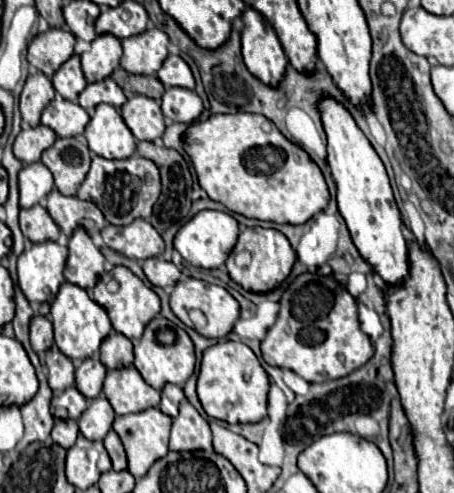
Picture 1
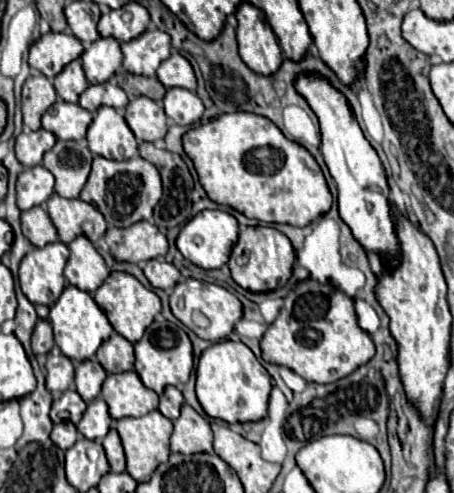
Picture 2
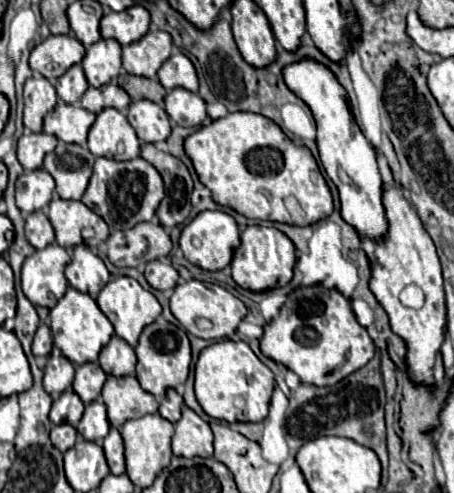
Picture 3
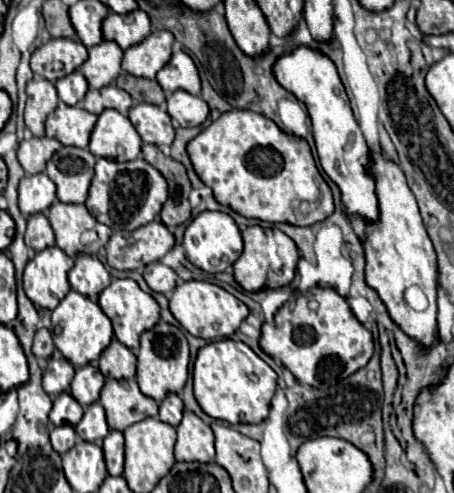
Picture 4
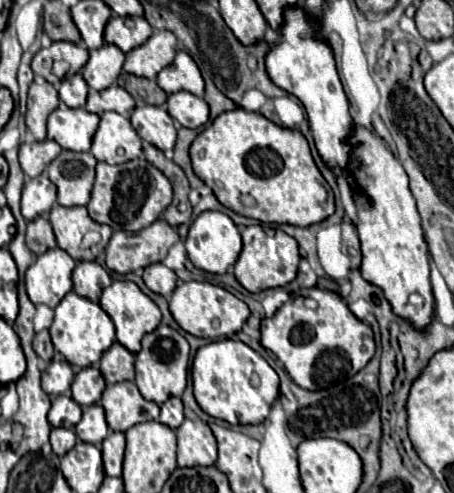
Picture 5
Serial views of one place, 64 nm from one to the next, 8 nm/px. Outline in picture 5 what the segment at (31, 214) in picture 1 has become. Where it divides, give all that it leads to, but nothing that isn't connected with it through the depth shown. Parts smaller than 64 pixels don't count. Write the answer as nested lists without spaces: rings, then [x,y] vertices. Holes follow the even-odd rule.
[[[38,216],[28,222],[26,244],[34,254],[44,254],[50,248],[56,248],[56,238],[50,222],[44,216]]]

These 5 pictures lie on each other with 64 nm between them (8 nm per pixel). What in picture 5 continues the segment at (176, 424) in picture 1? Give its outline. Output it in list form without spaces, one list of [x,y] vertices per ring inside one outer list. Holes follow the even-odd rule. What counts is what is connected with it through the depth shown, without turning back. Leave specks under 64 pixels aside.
[[[184,418],[178,434],[178,466],[210,466],[216,462],[216,438],[202,420]]]

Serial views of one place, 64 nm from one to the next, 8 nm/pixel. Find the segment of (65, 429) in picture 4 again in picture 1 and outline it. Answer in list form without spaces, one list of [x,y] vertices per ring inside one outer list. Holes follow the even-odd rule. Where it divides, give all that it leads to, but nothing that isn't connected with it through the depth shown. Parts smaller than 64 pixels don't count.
[[[60,420],[52,428],[52,440],[62,448],[72,448],[78,436],[78,424],[74,420]]]

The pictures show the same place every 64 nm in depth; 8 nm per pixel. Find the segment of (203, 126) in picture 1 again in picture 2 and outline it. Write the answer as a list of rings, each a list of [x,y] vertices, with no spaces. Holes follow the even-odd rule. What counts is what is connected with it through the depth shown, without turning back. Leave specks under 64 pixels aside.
[[[250,112],[222,114],[188,130],[182,145],[192,158],[200,184],[210,200],[230,206],[246,218],[306,226],[332,206],[332,194],[312,154],[288,140],[280,128],[264,116]]]

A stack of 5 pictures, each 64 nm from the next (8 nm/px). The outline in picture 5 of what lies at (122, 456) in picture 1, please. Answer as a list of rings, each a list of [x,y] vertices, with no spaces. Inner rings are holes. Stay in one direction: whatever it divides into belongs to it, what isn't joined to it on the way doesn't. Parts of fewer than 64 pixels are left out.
[[[110,432],[106,436],[104,448],[102,448],[102,458],[104,458],[106,476],[122,474],[122,460],[124,460],[124,434],[122,432]]]

